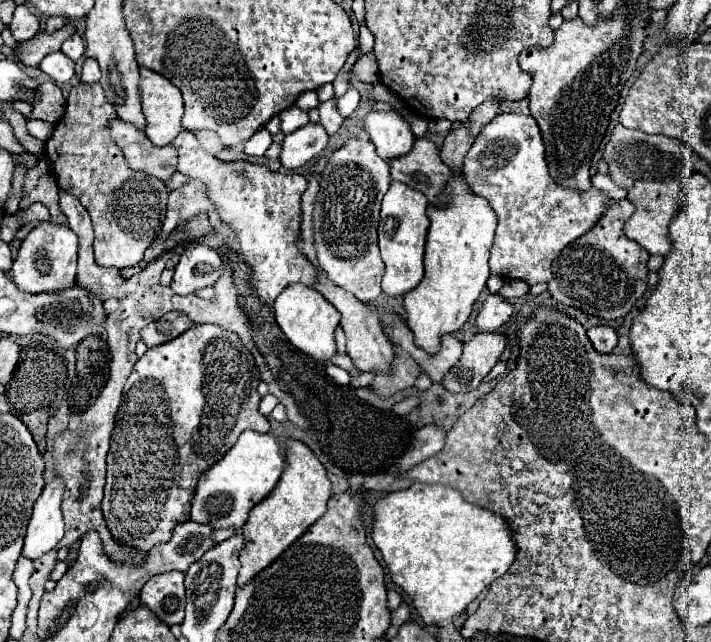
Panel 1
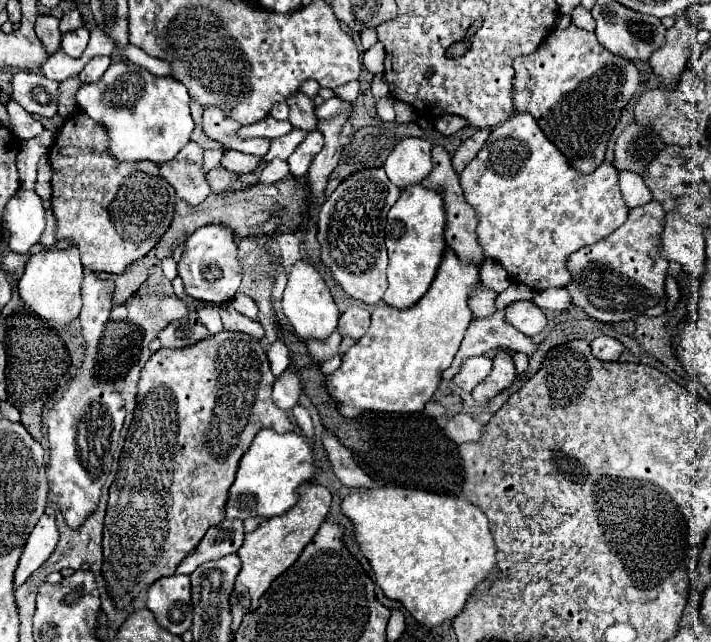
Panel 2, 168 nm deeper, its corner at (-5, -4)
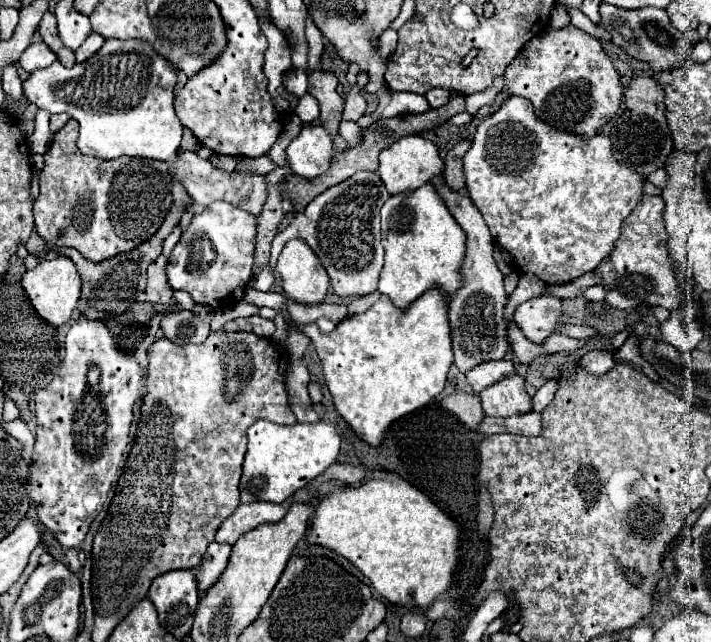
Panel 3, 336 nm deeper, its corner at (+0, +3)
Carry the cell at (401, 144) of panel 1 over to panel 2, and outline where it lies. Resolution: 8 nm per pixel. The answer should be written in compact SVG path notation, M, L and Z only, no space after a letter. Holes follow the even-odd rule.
M425 138L399 140L387 156L383 168L389 180L399 188L419 184L431 170L431 142Z

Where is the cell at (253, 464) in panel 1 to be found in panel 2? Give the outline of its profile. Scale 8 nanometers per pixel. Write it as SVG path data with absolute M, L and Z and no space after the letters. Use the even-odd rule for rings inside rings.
M269 428L259 430L253 438L249 450L243 454L235 482L229 490L225 502L227 520L247 520L247 518L273 518L287 512L297 502L297 486L301 482L313 480L317 472L313 452L309 450L307 440L297 432L277 434Z

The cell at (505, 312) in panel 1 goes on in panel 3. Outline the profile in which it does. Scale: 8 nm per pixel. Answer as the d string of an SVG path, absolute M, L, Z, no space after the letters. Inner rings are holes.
M534 297L516 307L514 319L522 333L536 345L542 345L554 331L562 327L562 301L558 297Z

